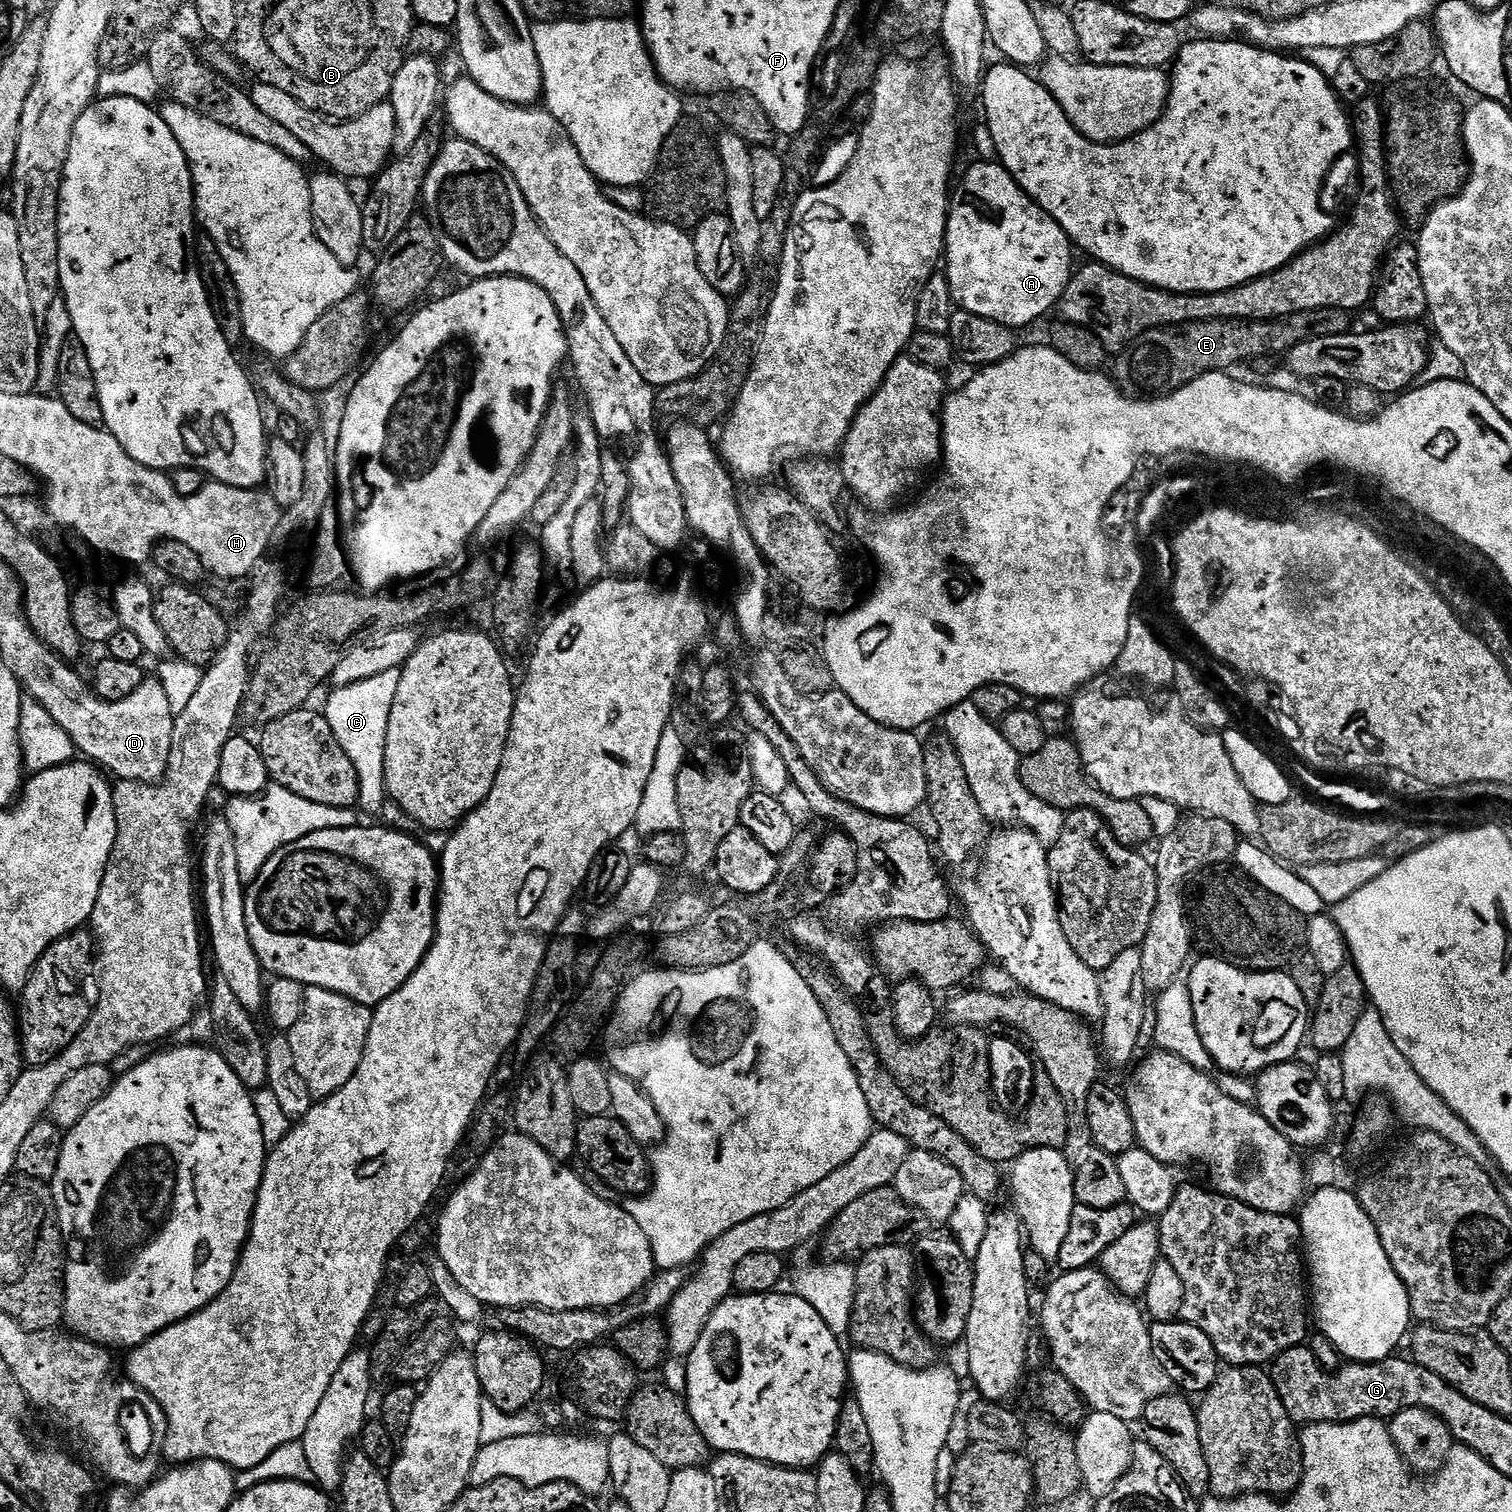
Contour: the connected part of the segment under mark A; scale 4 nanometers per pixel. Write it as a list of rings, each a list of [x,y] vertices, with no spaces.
[[[976,162],[976,165],[961,178],[960,185],[958,185],[957,188],[955,185],[948,206],[948,229],[944,235],[943,259],[946,261],[946,264],[948,260],[946,275],[957,309],[969,312],[970,314],[978,314],[982,318],[990,318],[994,322],[998,322],[1002,326],[1013,330],[1021,330],[1020,328],[1026,327],[1027,324],[1034,323],[1039,316],[1046,315],[1051,308],[1053,311],[1053,309],[1059,305],[1062,294],[1066,290],[1066,286],[1072,280],[1074,271],[1072,252],[1074,253],[1074,245],[1062,230],[1062,226],[1058,226],[1058,222],[1054,222],[1054,218],[1050,218],[1050,214],[1046,214],[1046,210],[1042,210],[1042,206],[1035,204],[1034,201],[1020,189],[1018,181],[1004,169],[1003,164],[999,162]]]

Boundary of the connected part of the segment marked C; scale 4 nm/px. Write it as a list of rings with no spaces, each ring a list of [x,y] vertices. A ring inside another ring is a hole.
[[[395,668],[382,674],[374,674],[374,678],[366,678],[362,682],[354,682],[345,688],[335,689],[328,700],[328,705],[322,708],[330,722],[330,730],[334,730],[334,738],[338,738],[338,746],[346,750],[346,758],[356,771],[356,785],[360,791],[358,808],[361,813],[376,812],[386,804],[386,789],[384,786],[384,755],[386,754],[386,730],[390,726],[390,710],[394,706],[394,694],[398,690],[400,673]]]

